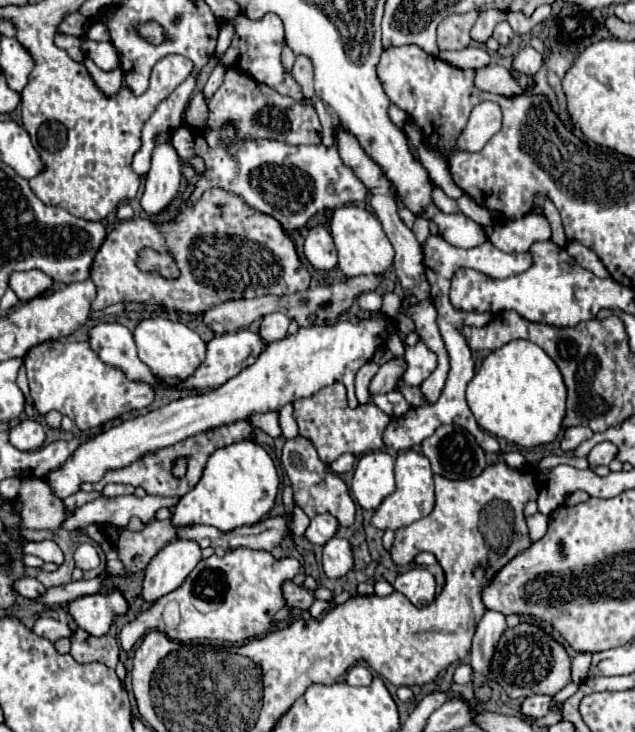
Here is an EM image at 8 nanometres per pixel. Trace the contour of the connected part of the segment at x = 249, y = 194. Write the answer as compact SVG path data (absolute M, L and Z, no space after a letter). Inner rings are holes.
M227 123L221 129L205 129L197 133L171 133L171 145L183 163L183 177L187 183L197 173L195 167L191 167L191 157L197 155L203 159L205 171L195 181L195 189L189 197L193 203L203 195L203 191L207 191L207 187L219 187L231 195L241 197L251 209L271 215L281 223L285 231L301 229L317 211L337 209L345 203L361 203L367 195L365 185L361 185L357 175L349 167L345 167L343 161L339 159L337 147L325 149L325 145L287 145L283 141L273 141L273 139L239 139L233 123ZM229 145L237 149L233 155L223 151Z

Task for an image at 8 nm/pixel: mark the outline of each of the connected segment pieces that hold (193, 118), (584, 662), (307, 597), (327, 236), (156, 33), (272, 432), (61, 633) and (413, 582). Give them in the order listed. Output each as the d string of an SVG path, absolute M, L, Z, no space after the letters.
M197 93L197 103L187 105L185 123L191 129L205 129L205 125L207 125L207 103L205 103L201 93Z
M577 653L573 657L573 661L571 661L571 681L575 685L579 685L581 681L585 681L589 665L591 665L591 655L589 653Z
M291 581L283 585L283 597L285 597L285 603L289 607L293 607L293 609L309 607L313 603L313 595L307 589L303 589L303 587L299 587L299 585L291 583Z
M321 225L309 229L305 243L303 243L303 253L305 253L305 259L315 269L329 271L337 265L337 251L335 251L331 233Z
M155 21L139 23L139 25L135 27L135 31L137 31L139 37L147 39L147 41L153 43L153 45L159 45L159 43L165 41L165 29L163 29L159 23L155 23Z
M271 411L267 413L256 413L249 418L249 421L254 427L263 430L272 438L278 438L282 435L278 419L278 411Z
M39 617L33 625L33 633L37 633L39 637L45 637L49 641L57 641L61 637L71 637L71 629L57 621L57 619L49 619L49 617Z
M411 567L401 573L393 587L417 607L425 607L435 599L435 579L425 567Z

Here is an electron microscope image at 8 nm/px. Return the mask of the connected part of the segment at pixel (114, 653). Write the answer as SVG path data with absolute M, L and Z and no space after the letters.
M78 628L75 635L71 637L71 651L69 655L77 663L89 663L89 661L101 661L115 669L119 661L119 645L115 637L103 635L103 637L93 637L87 632Z

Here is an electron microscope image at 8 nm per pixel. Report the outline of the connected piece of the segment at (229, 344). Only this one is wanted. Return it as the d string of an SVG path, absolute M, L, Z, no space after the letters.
M241 329L235 333L225 333L225 335L213 337L207 343L205 361L195 369L193 375L189 375L181 383L177 383L173 389L177 389L177 391L187 391L187 389L205 391L205 389L221 387L229 377L235 377L241 369L245 369L245 365L253 365L253 361L257 359L257 353L261 353L261 349L265 349L265 341L257 333L251 333L249 329Z

